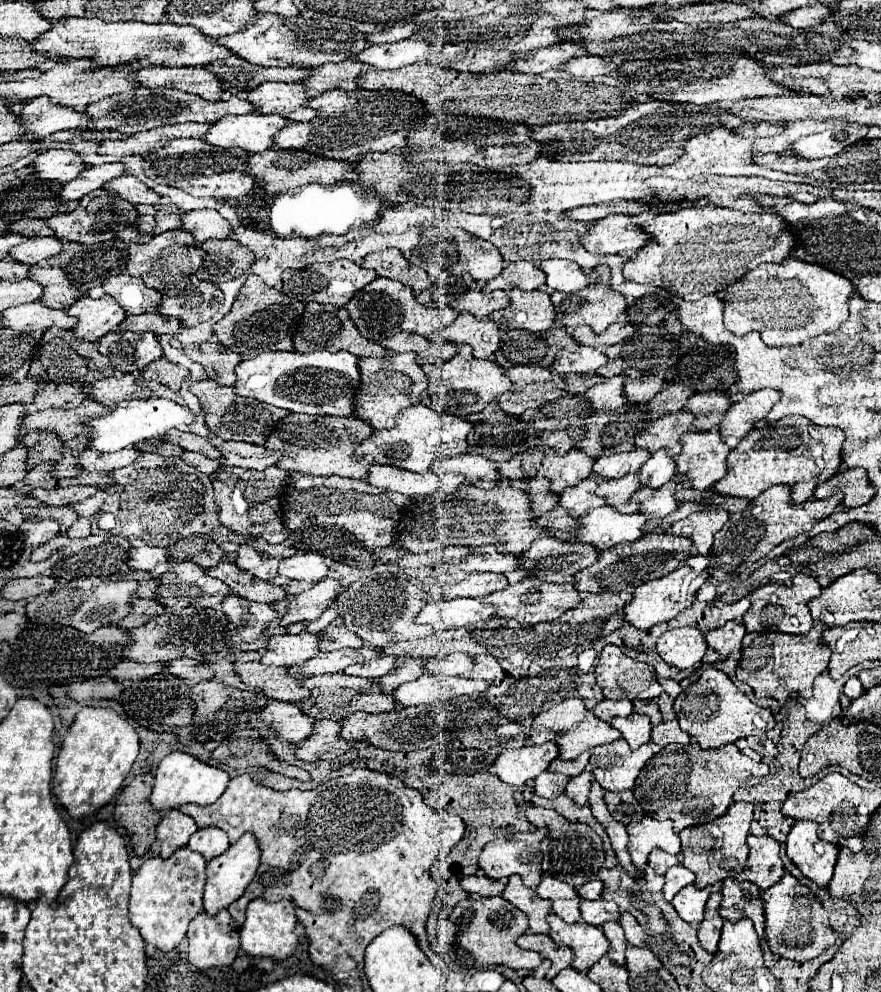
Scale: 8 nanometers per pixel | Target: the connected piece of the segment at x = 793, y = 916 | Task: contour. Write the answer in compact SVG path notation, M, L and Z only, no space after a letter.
M785 874L777 884L761 894L765 902L765 936L763 942L769 950L781 958L791 958L795 962L807 962L817 958L829 946L833 946L845 926L845 912L843 910L825 910L813 894L803 896L807 892L791 874Z

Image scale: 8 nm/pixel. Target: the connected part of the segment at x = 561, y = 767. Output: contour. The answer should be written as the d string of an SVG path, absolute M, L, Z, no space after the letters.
M583 752L583 754L577 756L575 760L561 760L561 758L555 758L555 760L549 764L549 770L573 778L573 776L581 774L581 772L587 768L587 764L589 764L589 752Z

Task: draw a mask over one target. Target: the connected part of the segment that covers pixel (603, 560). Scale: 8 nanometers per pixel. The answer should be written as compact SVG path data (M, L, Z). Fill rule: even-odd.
M667 532L647 534L637 542L623 542L621 546L613 546L613 550L603 550L593 566L573 576L571 584L577 586L577 592L633 592L643 582L677 570L689 558L689 546L691 542L687 538Z

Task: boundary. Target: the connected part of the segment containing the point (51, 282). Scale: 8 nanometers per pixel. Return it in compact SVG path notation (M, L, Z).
M35 266L33 274L29 274L29 278L39 282L41 286L45 286L45 294L39 302L45 304L45 306L51 306L51 308L65 310L67 306L71 306L75 302L77 296L87 294L87 292L77 290L77 286L67 284L67 274L59 268Z

